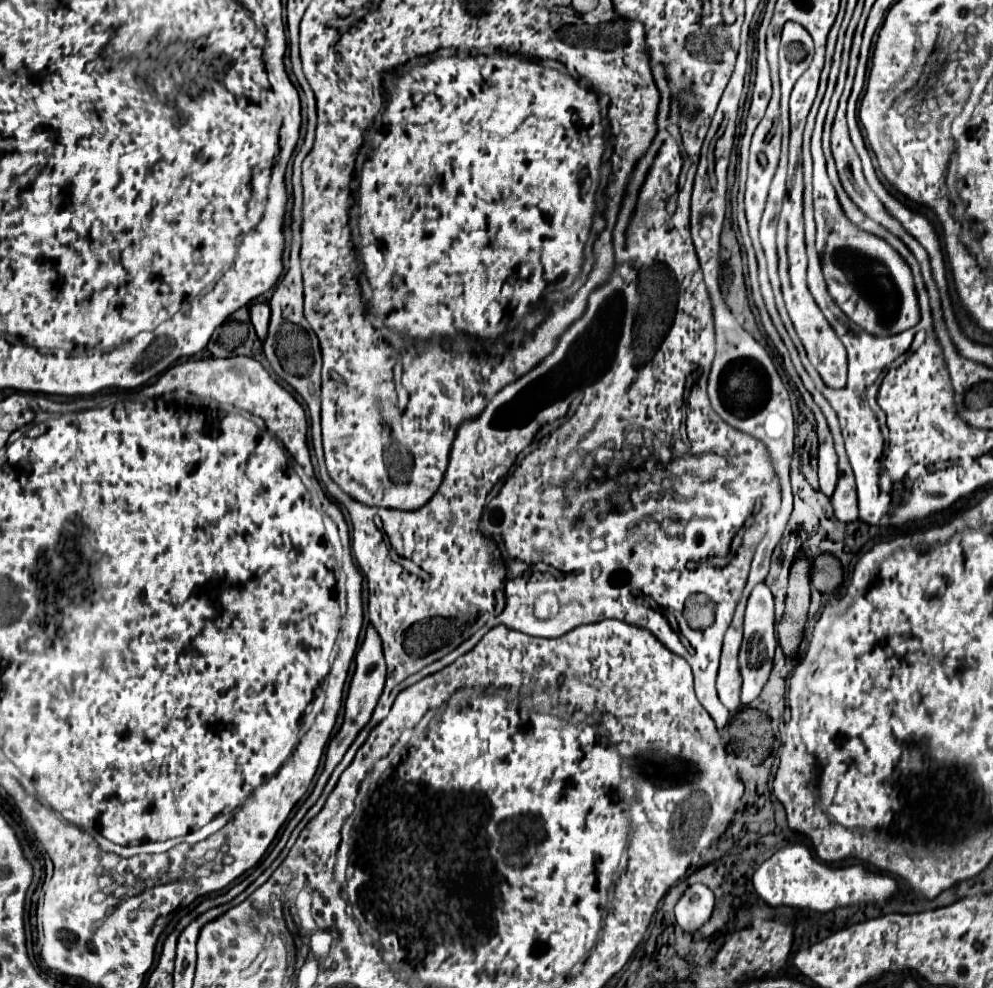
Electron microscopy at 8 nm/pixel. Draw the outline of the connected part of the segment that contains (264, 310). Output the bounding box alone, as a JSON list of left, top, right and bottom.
[251,303,269,341]

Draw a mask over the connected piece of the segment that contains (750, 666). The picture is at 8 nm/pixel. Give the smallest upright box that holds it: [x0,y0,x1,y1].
[739,583,777,705]

